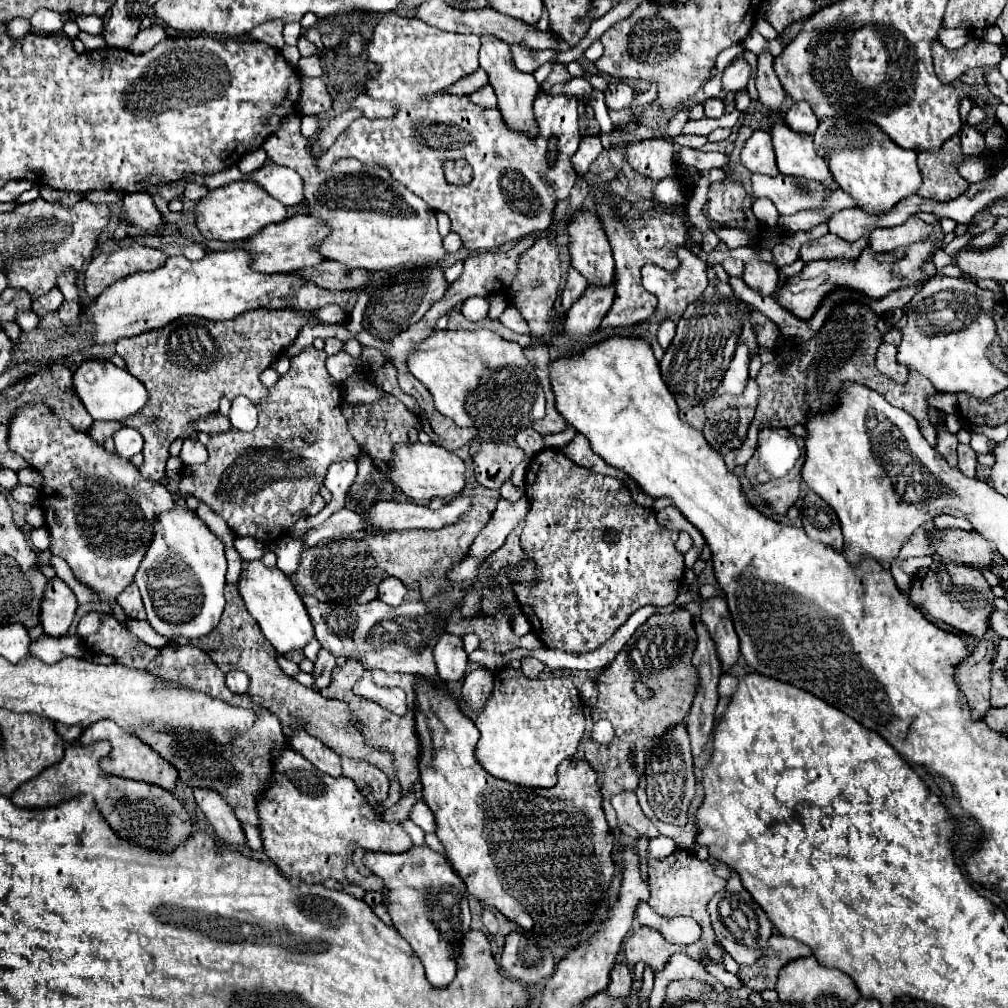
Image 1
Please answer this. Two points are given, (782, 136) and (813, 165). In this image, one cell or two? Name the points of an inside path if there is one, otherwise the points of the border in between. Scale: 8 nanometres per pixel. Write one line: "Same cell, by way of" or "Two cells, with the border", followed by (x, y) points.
Same cell, by way of (797, 151)

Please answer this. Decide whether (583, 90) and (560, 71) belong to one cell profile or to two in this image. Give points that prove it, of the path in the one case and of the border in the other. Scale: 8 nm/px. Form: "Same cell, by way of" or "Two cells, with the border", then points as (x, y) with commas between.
Two cells, with the border (547, 92), (549, 92), (554, 85), (568, 83), (572, 80), (572, 78)

